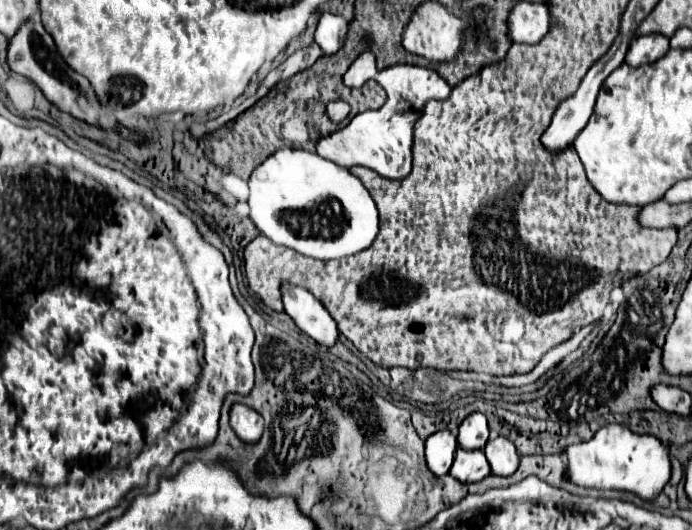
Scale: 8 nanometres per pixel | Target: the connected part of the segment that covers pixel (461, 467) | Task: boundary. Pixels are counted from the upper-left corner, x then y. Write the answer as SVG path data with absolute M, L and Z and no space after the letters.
M462 447L456 449L456 457L450 469L450 475L462 483L476 483L490 475L490 465L484 457L484 451L466 451Z

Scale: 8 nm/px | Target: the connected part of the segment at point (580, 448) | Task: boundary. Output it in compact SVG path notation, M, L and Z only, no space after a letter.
M606 425L590 441L570 445L566 451L568 477L594 489L622 489L634 491L642 499L654 499L670 481L670 451L654 435L632 433L626 425Z

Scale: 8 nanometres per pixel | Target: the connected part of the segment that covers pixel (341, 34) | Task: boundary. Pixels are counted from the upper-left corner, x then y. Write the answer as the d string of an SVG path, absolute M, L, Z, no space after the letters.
M322 13L314 39L326 55L332 55L342 47L344 37L346 37L346 25L348 25L348 21L342 15Z

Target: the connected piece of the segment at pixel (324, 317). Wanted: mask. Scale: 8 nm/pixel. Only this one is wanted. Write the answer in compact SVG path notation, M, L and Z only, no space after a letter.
M284 285L282 291L284 311L294 319L302 333L310 335L324 347L332 347L340 341L336 321L312 293L294 285Z

